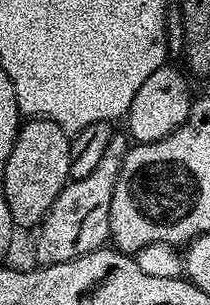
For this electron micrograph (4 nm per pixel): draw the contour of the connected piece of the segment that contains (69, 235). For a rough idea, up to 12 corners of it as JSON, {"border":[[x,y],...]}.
{"border":[[110,134],[99,165],[66,183],[35,231],[50,267],[110,242],[111,197],[131,146]]}

